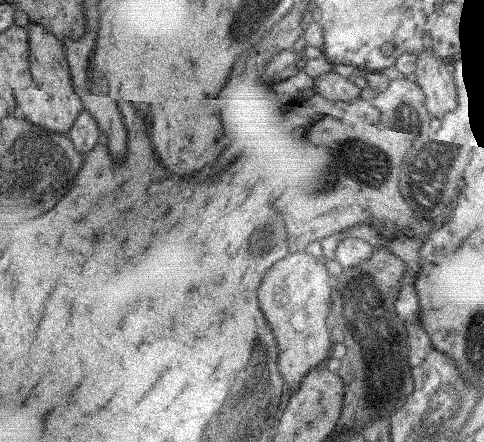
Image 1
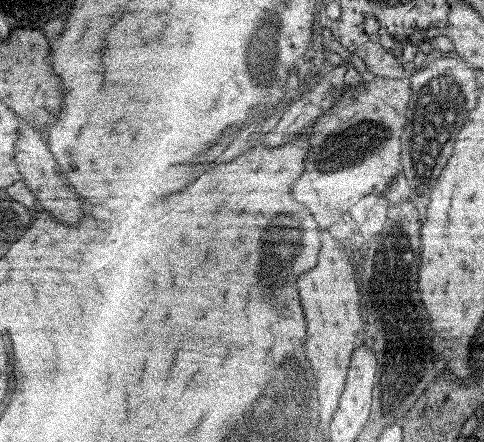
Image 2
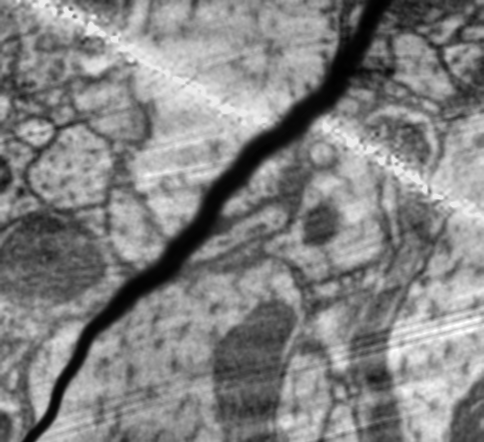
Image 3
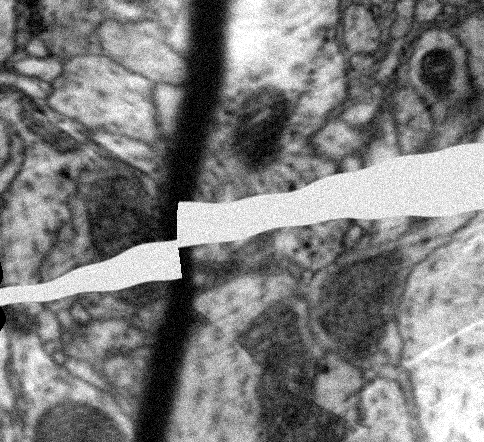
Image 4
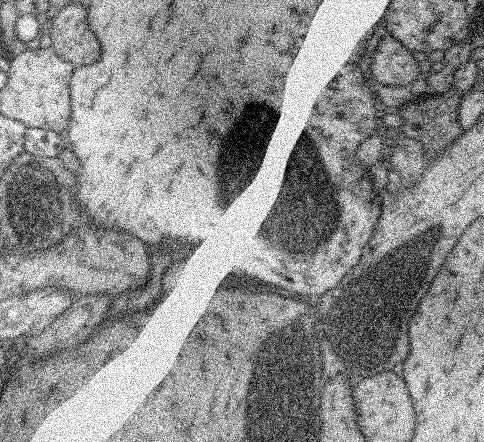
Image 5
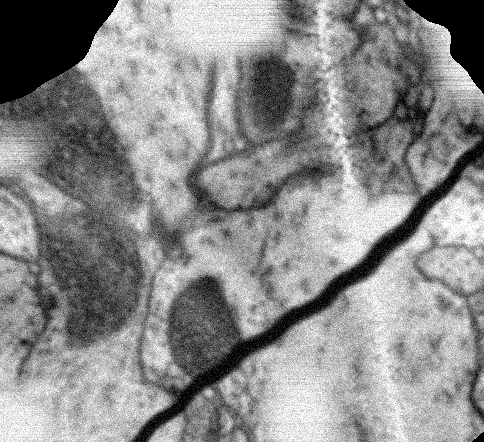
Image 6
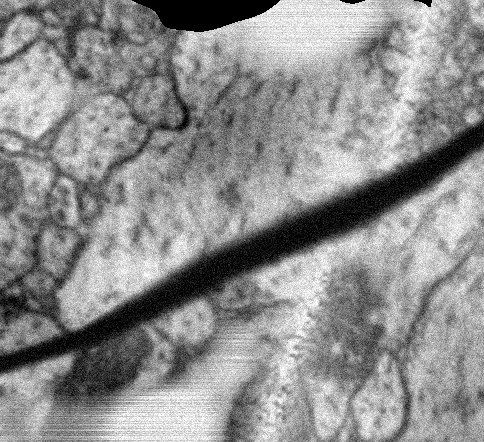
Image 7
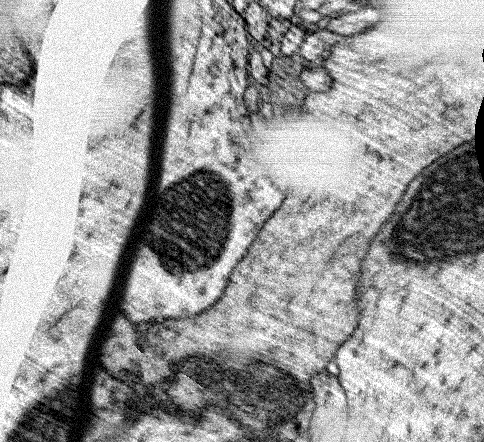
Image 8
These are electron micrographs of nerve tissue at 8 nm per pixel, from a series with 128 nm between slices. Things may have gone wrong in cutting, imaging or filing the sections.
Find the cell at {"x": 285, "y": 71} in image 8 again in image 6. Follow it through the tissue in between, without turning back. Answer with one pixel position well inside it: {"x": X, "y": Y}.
{"x": 200, "y": 432}

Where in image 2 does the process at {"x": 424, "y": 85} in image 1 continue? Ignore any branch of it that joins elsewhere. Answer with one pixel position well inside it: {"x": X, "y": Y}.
{"x": 474, "y": 43}

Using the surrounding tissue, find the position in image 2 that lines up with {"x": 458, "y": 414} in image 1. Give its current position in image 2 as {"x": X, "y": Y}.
{"x": 474, "y": 383}

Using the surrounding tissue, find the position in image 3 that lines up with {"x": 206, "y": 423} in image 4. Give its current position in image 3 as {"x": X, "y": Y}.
{"x": 155, "y": 414}

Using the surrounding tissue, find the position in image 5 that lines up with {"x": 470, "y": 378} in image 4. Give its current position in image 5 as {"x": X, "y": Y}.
{"x": 473, "y": 379}

